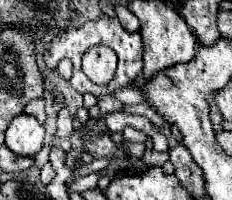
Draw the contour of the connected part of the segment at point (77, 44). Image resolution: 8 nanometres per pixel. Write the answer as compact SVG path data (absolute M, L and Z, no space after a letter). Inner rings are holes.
M103 16L103 18L89 20L89 22L85 22L85 24L79 26L79 28L67 28L65 32L57 34L57 36L47 44L47 48L45 48L45 52L43 52L43 60L45 60L45 66L47 66L47 68L55 68L61 58L69 58L69 60L73 62L73 80L71 80L73 84L71 84L71 86L73 86L77 92L81 92L81 94L91 92L95 98L99 98L99 96L113 94L115 90L125 88L125 86L129 86L129 84L133 84L133 82L137 80L137 74L141 74L141 68L143 68L143 44L141 44L141 36L139 36L137 32L131 34L131 32L127 32L127 30L121 28L121 24L119 24L117 18ZM95 44L105 44L105 46L113 48L115 54L119 56L117 74L115 74L115 78L113 78L107 86L91 84L89 78L87 78L87 76L83 74L83 70L81 70L81 56L85 54L85 50L87 50L89 46L95 46Z

